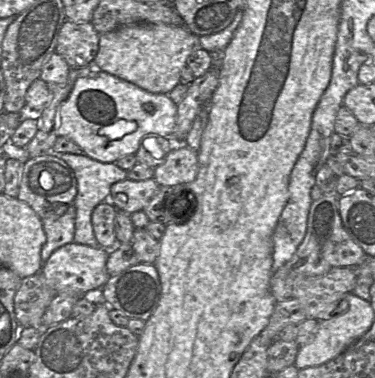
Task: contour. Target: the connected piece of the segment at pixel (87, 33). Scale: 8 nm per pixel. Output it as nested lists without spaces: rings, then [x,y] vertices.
[[[66,20],[59,32],[55,52],[70,68],[86,67],[94,63],[99,50],[99,36],[90,22]]]

